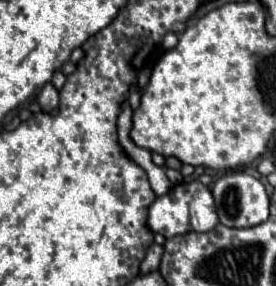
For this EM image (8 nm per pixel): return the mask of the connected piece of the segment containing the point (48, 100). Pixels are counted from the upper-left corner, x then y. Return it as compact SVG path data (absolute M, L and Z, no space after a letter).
M46 83L40 97L38 97L38 103L42 105L42 111L50 113L54 107L58 107L58 91L52 83Z

